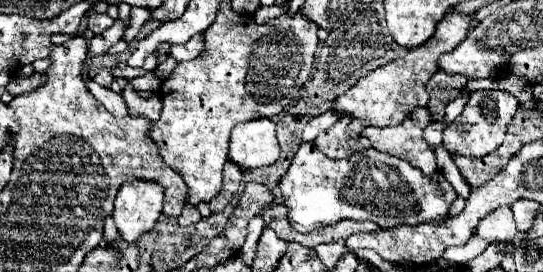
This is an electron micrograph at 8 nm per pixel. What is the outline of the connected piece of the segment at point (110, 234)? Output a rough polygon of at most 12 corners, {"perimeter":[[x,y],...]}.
{"perimeter":[[113,216],[105,220],[103,246],[113,246],[117,240],[117,228]]}

